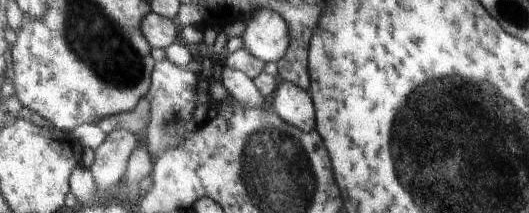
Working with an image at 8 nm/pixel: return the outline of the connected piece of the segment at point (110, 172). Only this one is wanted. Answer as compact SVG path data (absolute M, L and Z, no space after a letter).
M116 129L94 149L94 163L90 173L100 189L108 189L124 178L128 159L140 142L140 135L127 129Z

